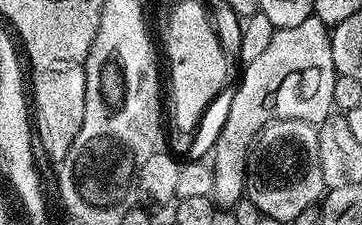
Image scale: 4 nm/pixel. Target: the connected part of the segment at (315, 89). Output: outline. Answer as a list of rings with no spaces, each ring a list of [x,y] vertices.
[[[313,17],[290,29],[276,30],[274,37],[270,37],[269,47],[243,70],[244,80],[234,90],[230,113],[210,152],[211,196],[220,209],[232,209],[245,198],[250,152],[269,123],[282,119],[312,123],[325,119],[334,111],[332,98],[337,73],[332,56],[332,36],[321,19]]]

